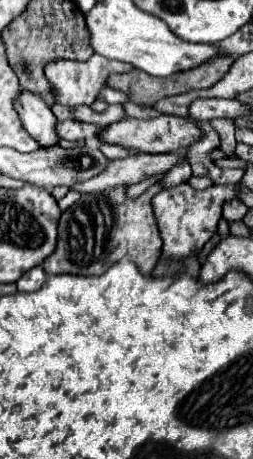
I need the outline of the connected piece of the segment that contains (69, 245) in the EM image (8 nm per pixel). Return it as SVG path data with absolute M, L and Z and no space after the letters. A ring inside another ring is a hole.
M150 186L142 196L130 200L126 188L106 190L100 194L84 194L76 204L62 212L58 248L42 264L48 276L56 274L80 274L80 276L98 276L104 274L120 258L130 258L142 274L152 274L162 240L152 214L152 196L160 192L160 186Z

